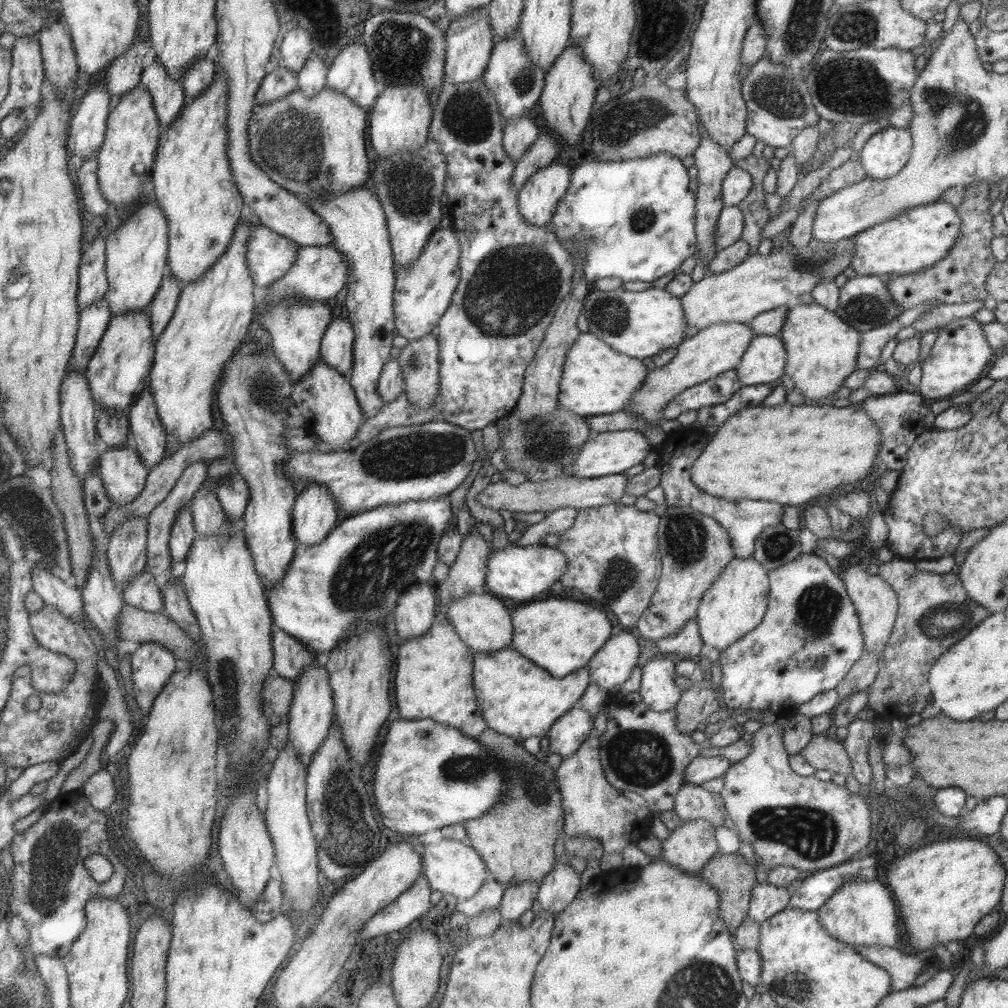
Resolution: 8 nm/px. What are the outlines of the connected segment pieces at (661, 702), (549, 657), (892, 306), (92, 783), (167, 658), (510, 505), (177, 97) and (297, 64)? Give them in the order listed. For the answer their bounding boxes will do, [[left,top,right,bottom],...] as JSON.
[[640,656,681,712],[510,600,617,678],[835,274,904,333],[78,765,116,812],[130,641,175,712],[477,474,626,514],[141,56,187,126],[280,28,312,74]]

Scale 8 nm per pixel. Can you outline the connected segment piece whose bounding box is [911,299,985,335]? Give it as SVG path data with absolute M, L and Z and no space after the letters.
M980 299L958 304L940 303L938 307L932 307L927 313L918 316L911 326L923 335L925 332L935 330L937 327L941 329L957 318L971 317L982 307L985 307L985 304Z

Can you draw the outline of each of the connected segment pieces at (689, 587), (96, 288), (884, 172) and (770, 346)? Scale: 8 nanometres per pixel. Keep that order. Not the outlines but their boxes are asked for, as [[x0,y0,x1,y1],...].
[[634,507,735,642],[78,236,108,308],[859,126,913,180],[735,335,786,386]]

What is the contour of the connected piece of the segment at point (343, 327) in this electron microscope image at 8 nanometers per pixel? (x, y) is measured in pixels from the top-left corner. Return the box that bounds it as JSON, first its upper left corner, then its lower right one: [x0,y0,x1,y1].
[321,316,355,376]

